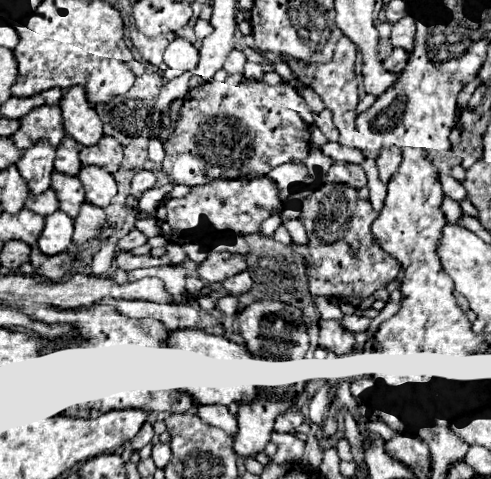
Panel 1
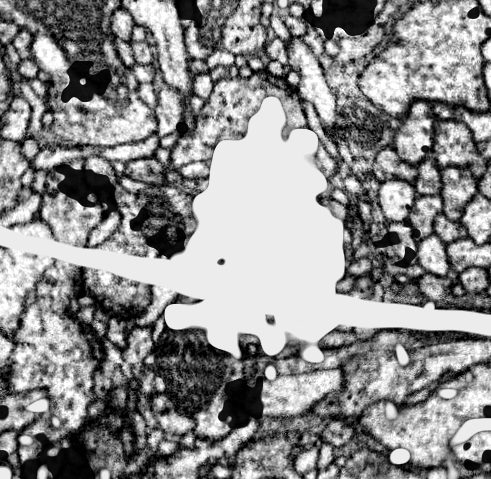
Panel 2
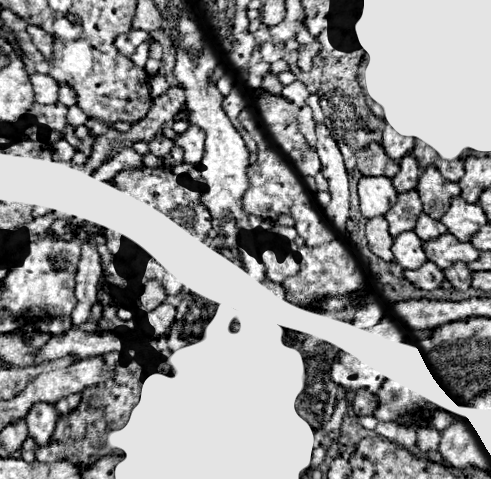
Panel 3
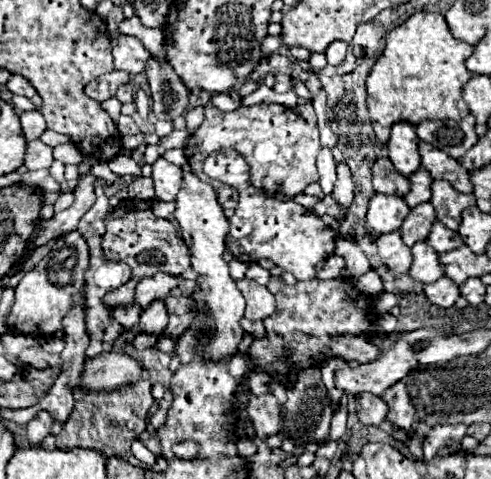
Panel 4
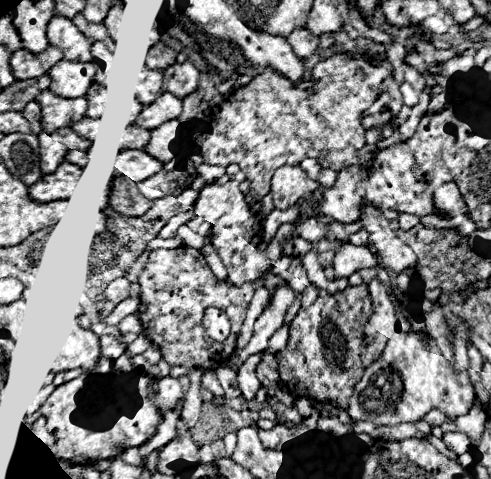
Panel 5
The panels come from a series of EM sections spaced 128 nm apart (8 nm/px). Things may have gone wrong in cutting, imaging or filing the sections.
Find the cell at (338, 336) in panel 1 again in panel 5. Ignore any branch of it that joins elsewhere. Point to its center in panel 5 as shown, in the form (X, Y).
(346, 259)

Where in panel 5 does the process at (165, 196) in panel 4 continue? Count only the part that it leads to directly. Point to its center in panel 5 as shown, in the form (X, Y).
(249, 381)

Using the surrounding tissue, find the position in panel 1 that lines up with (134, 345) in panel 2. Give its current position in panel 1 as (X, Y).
(343, 329)

